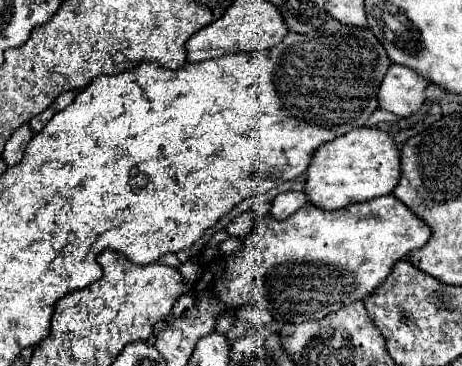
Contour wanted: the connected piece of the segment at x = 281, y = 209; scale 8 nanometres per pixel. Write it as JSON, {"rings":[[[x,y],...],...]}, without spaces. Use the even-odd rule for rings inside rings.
{"rings":[[[289,190],[279,194],[273,200],[273,208],[271,208],[271,216],[277,220],[285,220],[287,216],[291,216],[293,212],[297,212],[301,206],[305,206],[309,202],[305,190]]]}

